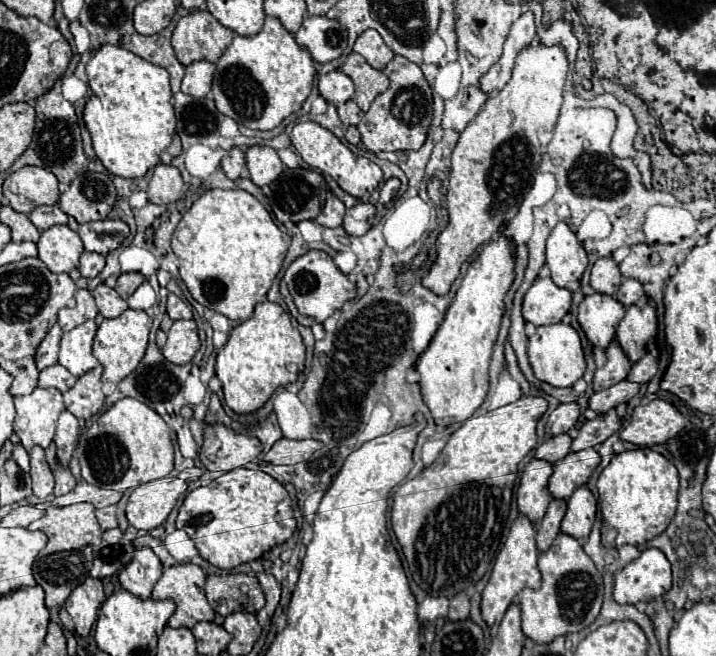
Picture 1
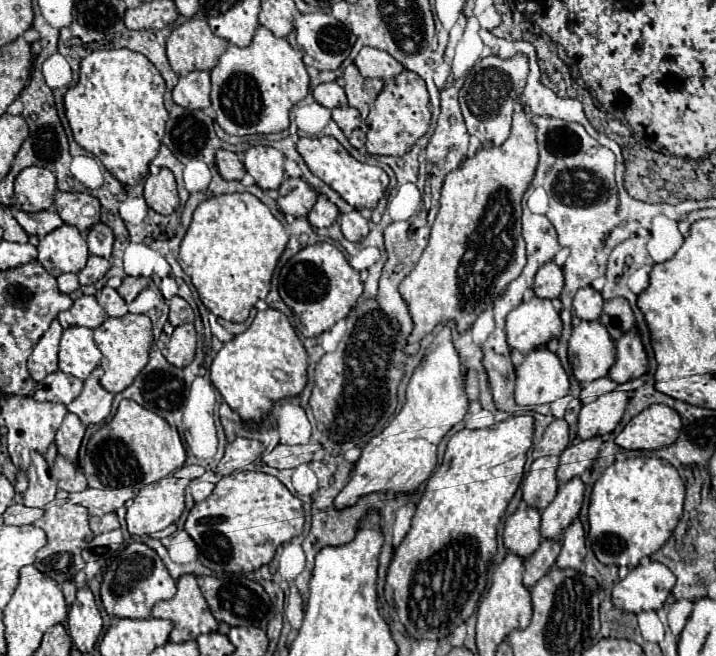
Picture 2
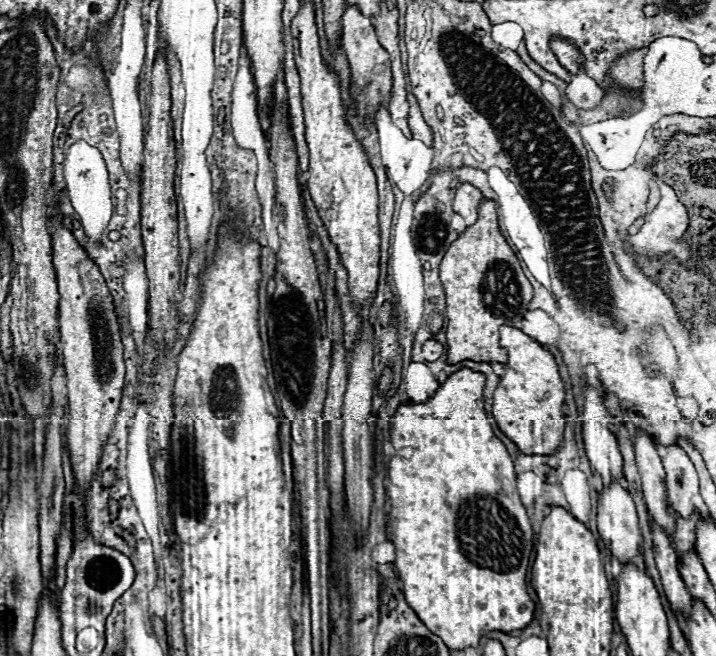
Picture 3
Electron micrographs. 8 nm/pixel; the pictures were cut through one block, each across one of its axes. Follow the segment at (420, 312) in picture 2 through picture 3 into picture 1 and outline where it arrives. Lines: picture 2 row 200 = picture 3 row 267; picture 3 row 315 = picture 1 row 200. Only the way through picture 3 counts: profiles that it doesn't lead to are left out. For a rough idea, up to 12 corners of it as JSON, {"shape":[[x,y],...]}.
{"shape":[[528,46],[452,152],[424,288],[448,294],[516,216],[568,58]]}

